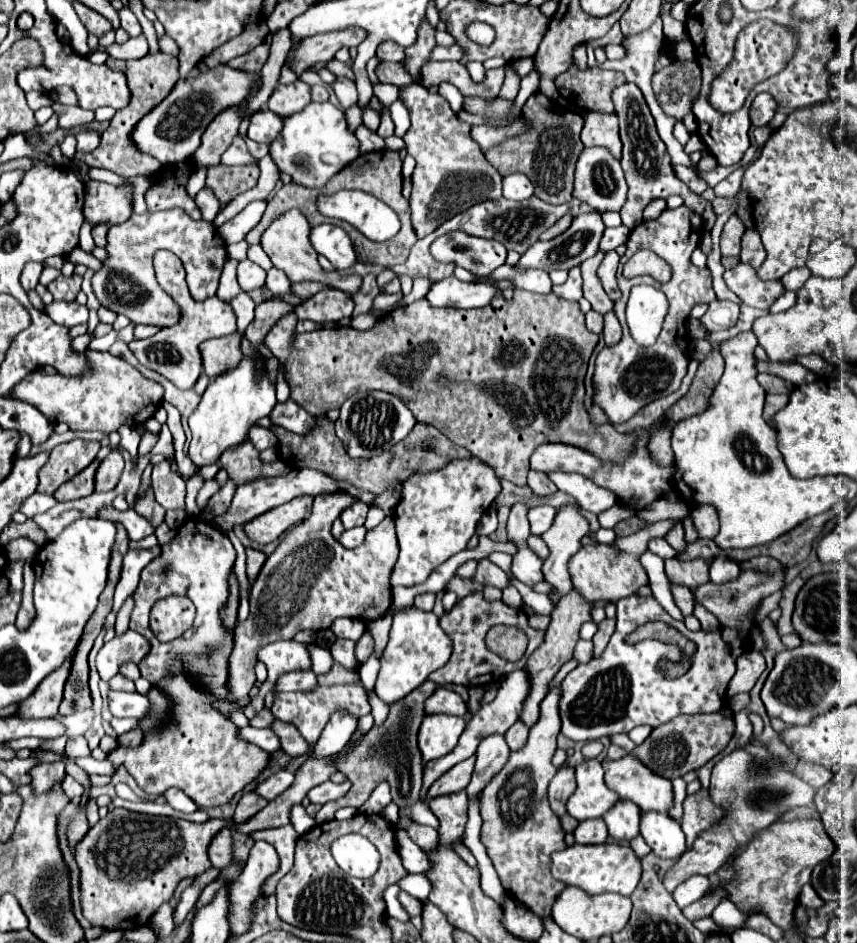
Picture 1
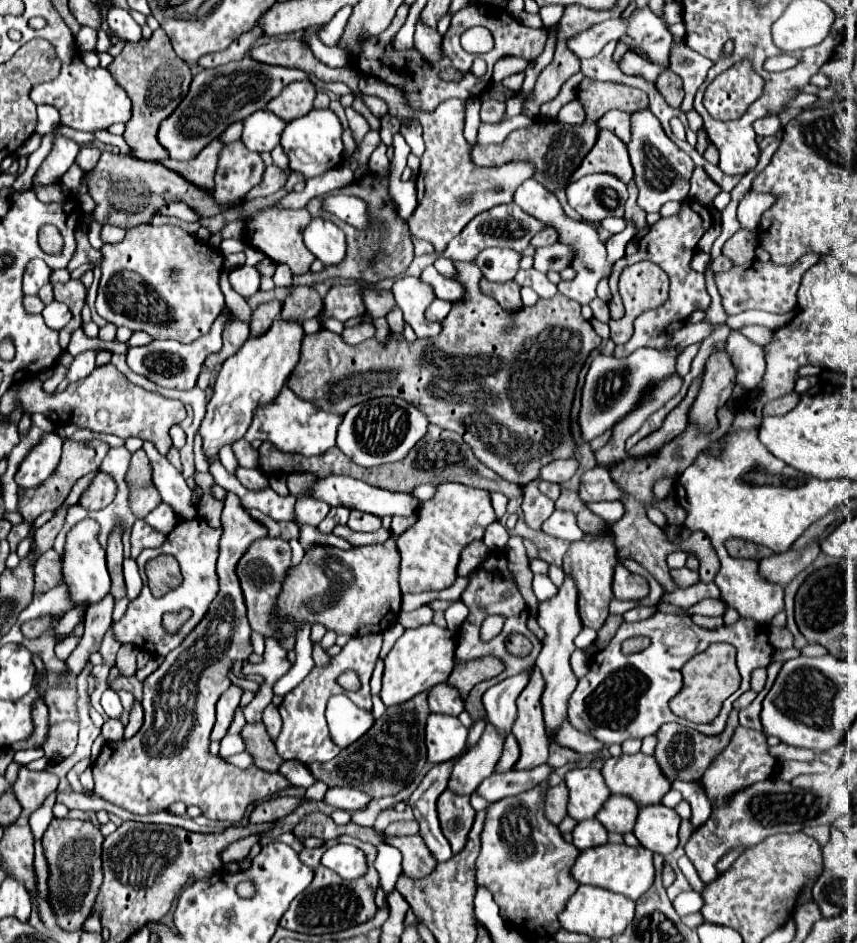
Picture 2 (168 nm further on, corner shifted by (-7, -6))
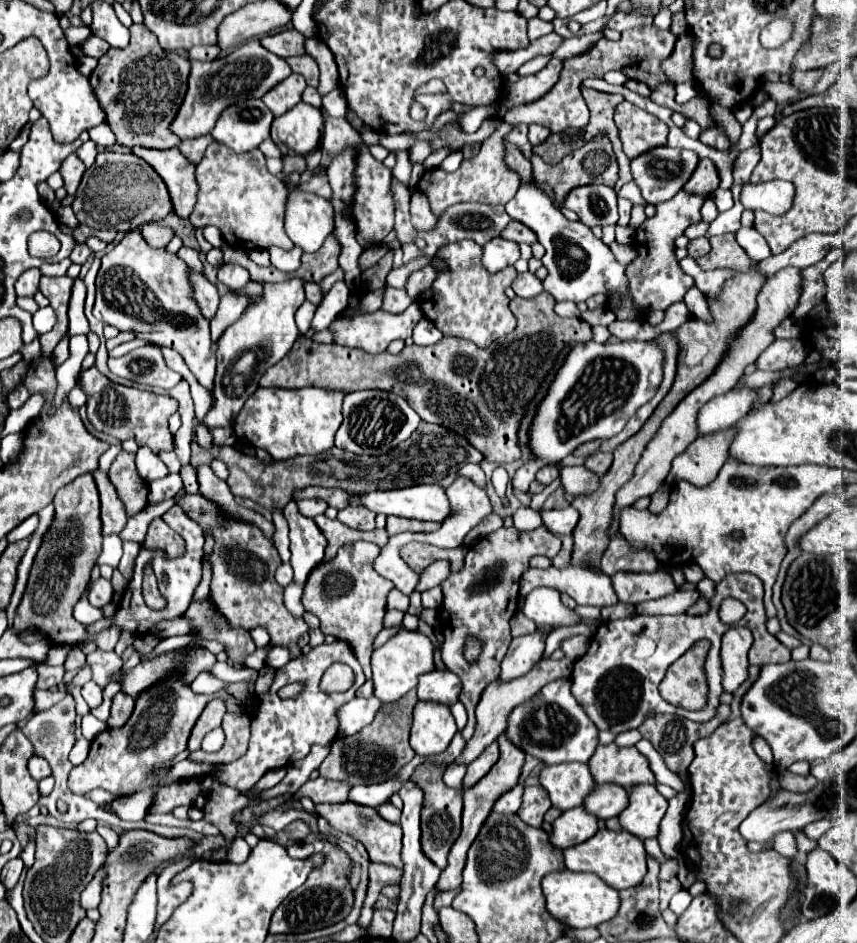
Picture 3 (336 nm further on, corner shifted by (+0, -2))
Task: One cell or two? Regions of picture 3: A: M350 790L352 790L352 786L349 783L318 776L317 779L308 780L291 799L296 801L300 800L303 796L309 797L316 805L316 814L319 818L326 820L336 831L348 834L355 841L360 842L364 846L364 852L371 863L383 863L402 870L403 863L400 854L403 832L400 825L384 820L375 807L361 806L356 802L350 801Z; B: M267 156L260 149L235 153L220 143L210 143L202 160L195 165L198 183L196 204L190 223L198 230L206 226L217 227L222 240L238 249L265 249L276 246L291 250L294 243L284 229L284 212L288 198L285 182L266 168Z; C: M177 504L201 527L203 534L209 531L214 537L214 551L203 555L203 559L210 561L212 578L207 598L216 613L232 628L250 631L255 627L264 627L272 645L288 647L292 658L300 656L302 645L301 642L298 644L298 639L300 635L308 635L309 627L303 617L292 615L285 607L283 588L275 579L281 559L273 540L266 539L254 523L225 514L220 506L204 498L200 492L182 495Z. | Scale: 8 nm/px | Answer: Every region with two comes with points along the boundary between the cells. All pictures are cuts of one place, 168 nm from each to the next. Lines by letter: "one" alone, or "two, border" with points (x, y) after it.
A: two, border (349, 800), (339, 803), (322, 802), (316, 805)
B: one
C: one

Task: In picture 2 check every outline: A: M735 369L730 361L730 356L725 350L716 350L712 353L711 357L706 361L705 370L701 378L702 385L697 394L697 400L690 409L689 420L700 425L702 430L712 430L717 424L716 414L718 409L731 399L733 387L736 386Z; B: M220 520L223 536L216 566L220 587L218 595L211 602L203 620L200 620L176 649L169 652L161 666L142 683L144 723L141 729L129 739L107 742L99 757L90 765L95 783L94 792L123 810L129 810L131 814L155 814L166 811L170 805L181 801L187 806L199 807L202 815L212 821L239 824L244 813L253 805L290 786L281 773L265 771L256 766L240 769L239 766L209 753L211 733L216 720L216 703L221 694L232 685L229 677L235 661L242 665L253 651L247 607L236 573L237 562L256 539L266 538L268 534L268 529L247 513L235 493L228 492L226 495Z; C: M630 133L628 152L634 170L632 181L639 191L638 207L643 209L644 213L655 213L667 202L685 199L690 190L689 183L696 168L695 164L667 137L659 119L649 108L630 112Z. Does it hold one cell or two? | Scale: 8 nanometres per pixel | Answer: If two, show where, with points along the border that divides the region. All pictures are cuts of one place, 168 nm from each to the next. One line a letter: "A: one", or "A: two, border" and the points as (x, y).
A: one
B: one
C: one

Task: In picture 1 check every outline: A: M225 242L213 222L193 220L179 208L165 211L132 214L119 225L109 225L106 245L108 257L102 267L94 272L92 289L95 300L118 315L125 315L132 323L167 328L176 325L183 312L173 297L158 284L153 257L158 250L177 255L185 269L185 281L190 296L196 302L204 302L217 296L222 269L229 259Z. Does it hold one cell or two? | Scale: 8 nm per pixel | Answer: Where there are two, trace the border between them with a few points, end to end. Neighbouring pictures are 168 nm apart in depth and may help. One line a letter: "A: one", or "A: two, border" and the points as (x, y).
A: one

